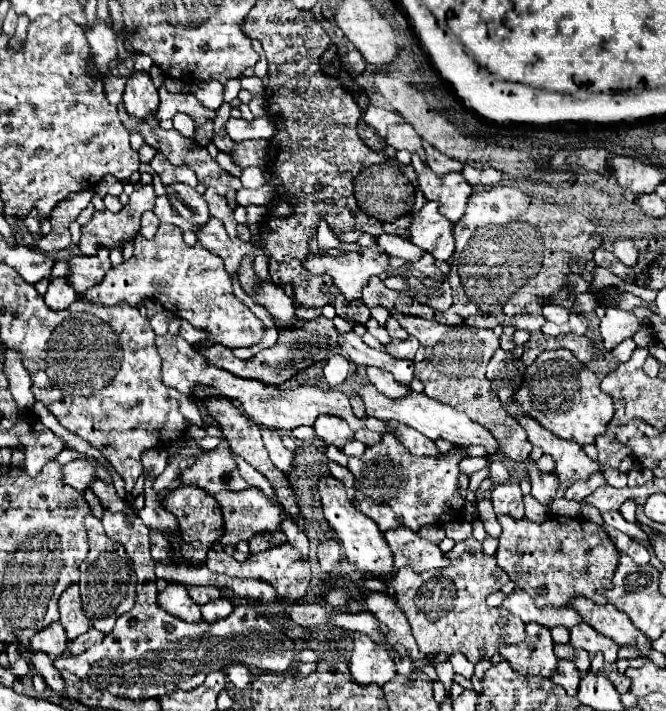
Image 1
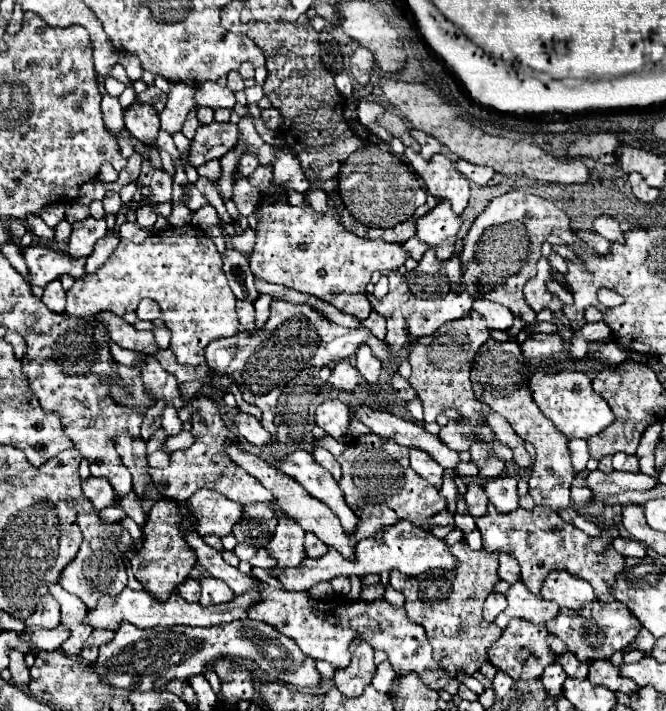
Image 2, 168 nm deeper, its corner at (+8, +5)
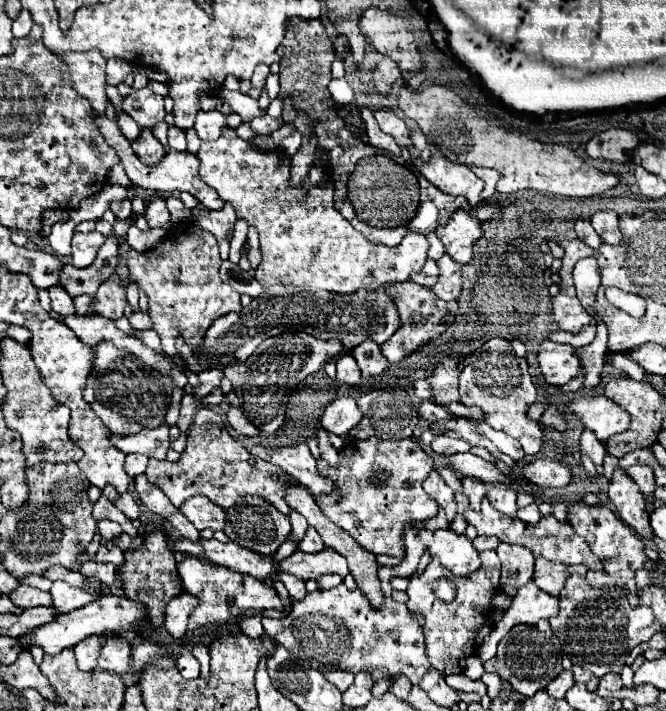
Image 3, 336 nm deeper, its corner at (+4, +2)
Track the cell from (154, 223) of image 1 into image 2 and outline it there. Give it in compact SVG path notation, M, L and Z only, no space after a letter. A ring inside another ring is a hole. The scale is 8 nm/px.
M149 206L137 208L137 224L139 224L143 230L153 230L155 220L157 220L157 214L155 214Z

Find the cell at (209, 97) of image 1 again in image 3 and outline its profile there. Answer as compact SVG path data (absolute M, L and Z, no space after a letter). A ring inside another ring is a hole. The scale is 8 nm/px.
M221 89L219 95L221 95L221 99L225 103L231 105L231 109L237 115L241 115L241 119L245 123L251 121L251 119L255 119L255 117L263 117L265 115L265 111L259 107L259 103L255 99L251 99L249 95L243 95L239 91L229 91L229 89Z

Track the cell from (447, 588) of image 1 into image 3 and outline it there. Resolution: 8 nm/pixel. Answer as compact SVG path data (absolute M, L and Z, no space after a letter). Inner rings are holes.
M495 551L481 553L481 567L469 577L451 577L439 561L431 561L421 575L413 575L407 587L407 609L423 617L421 627L427 639L427 655L431 665L443 675L463 673L465 659L479 651L483 637L493 627L491 599L499 593L501 561Z

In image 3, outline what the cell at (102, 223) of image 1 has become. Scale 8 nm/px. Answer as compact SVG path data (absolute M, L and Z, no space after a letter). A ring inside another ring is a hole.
M97 231L77 233L73 237L73 265L81 269L89 267L95 261L95 255L103 243L105 243L105 237Z

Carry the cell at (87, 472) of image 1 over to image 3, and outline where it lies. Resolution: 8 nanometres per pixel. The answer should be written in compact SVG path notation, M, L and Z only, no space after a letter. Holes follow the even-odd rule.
M105 487L103 495L109 497L109 501L113 505L117 505L125 513L127 519L131 519L131 521L139 519L139 505L135 503L133 495L129 495L129 493L117 493L117 491L113 491L113 487Z

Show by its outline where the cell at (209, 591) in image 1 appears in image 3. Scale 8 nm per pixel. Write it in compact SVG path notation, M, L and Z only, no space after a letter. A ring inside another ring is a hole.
M181 593L165 609L165 629L169 635L185 635L189 613L197 607L197 597L189 593Z

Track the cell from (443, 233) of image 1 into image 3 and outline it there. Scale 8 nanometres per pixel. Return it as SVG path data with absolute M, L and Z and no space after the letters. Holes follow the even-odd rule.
M463 209L455 211L449 223L445 227L437 227L435 233L443 241L453 261L461 265L473 261L473 245L483 237L481 221Z

